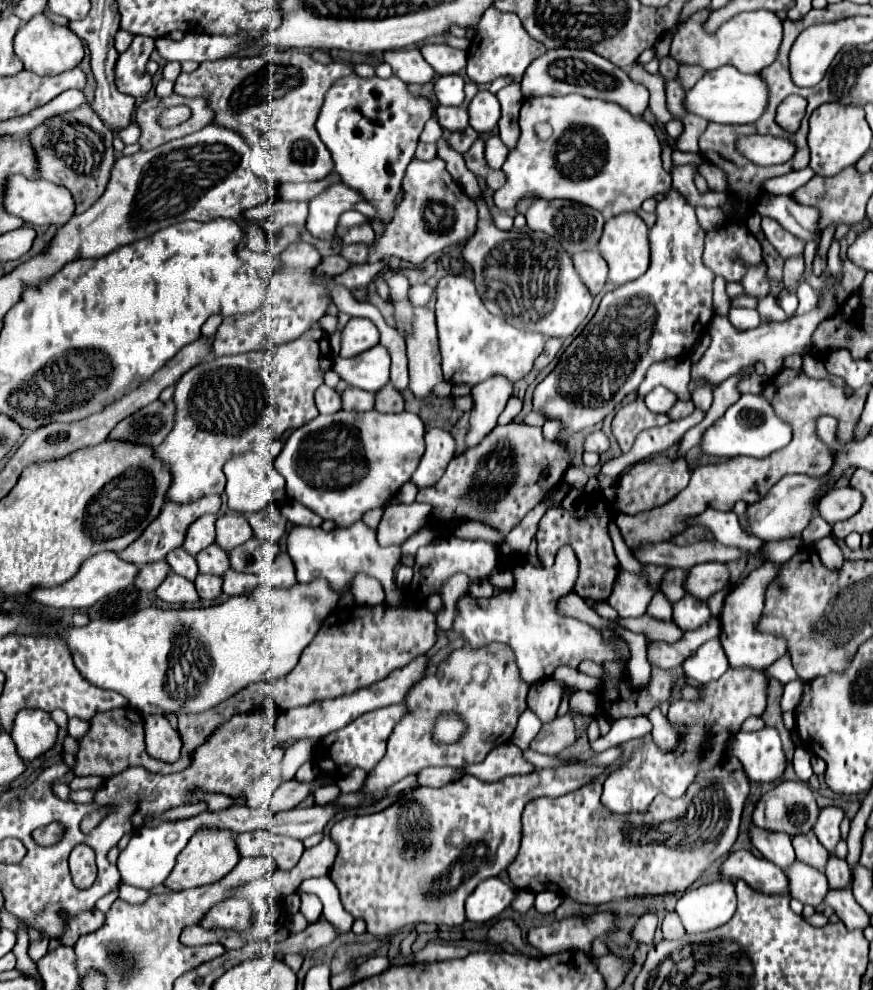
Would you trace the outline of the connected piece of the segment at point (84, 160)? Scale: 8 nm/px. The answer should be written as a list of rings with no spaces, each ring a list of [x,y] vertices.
[[[82,106],[74,112],[54,116],[30,134],[40,164],[38,176],[46,178],[52,184],[68,188],[76,202],[76,214],[86,212],[104,194],[112,166],[116,162],[112,138],[112,130],[100,122],[90,106]]]

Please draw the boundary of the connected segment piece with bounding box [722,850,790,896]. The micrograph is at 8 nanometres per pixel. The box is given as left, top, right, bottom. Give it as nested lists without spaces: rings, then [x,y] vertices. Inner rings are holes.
[[[748,850],[732,852],[722,866],[722,874],[730,880],[742,878],[746,884],[750,884],[750,888],[762,894],[778,894],[778,896],[790,894],[786,874],[778,866],[770,864],[764,858],[756,858]]]

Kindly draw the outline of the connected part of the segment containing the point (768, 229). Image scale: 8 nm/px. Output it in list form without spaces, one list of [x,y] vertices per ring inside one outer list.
[[[762,218],[762,230],[766,234],[766,238],[770,240],[770,244],[784,256],[790,258],[794,254],[800,254],[800,250],[804,248],[804,244],[790,232],[786,232],[776,220],[772,218]]]

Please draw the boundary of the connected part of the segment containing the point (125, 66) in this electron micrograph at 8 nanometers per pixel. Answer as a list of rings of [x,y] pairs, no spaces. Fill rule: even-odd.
[[[134,36],[134,42],[126,52],[118,56],[114,66],[114,84],[122,94],[146,96],[152,88],[152,78],[146,72],[146,62],[154,50],[154,38]]]

